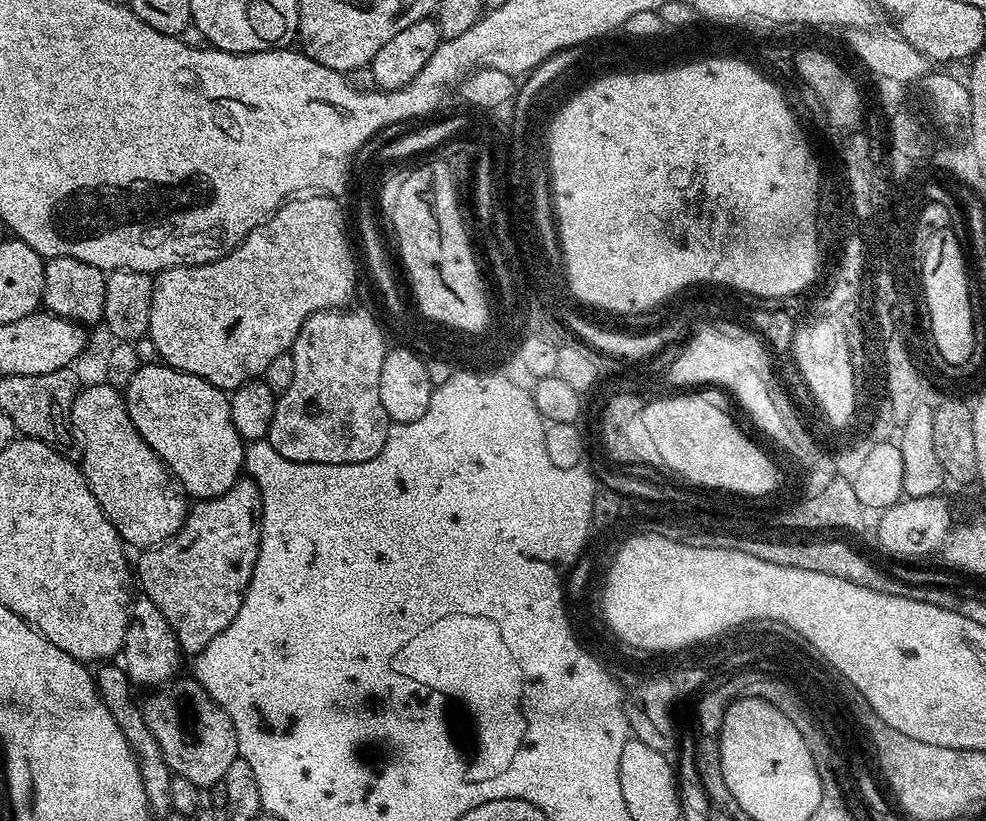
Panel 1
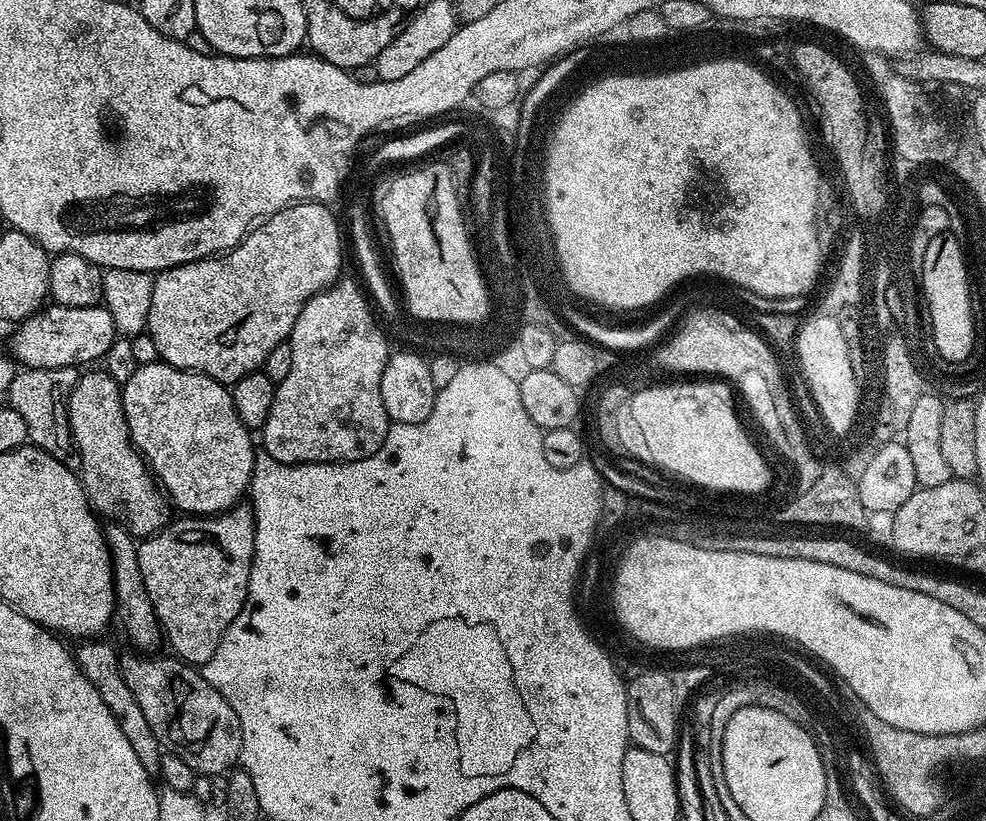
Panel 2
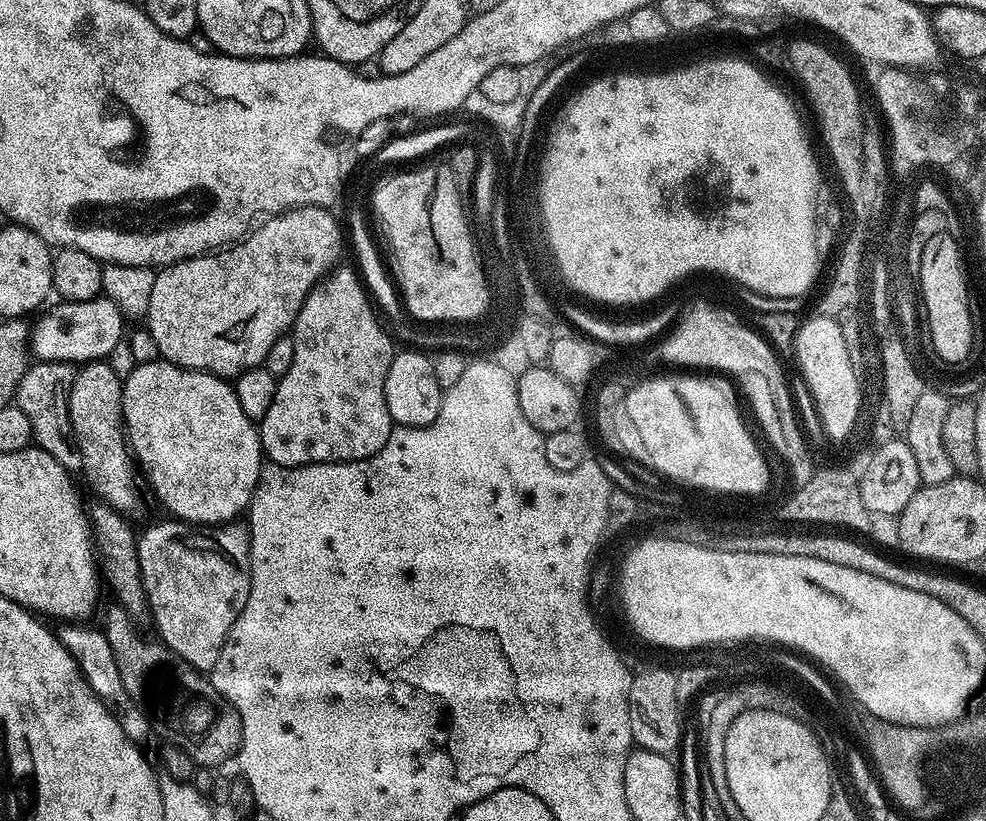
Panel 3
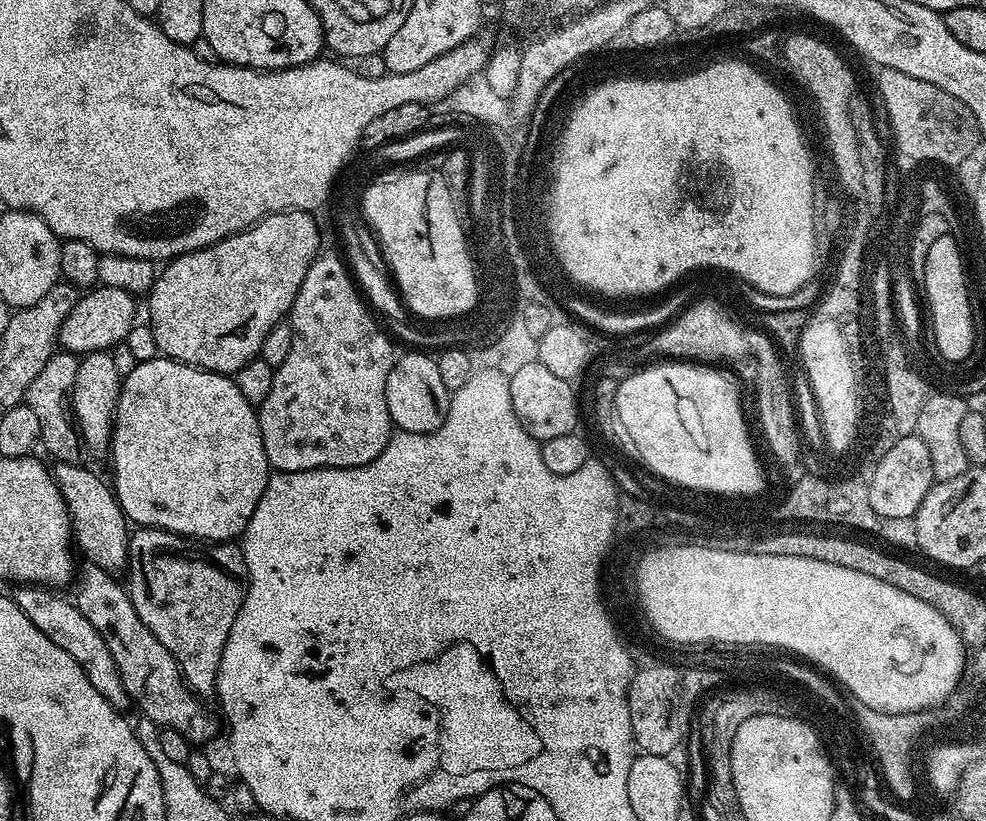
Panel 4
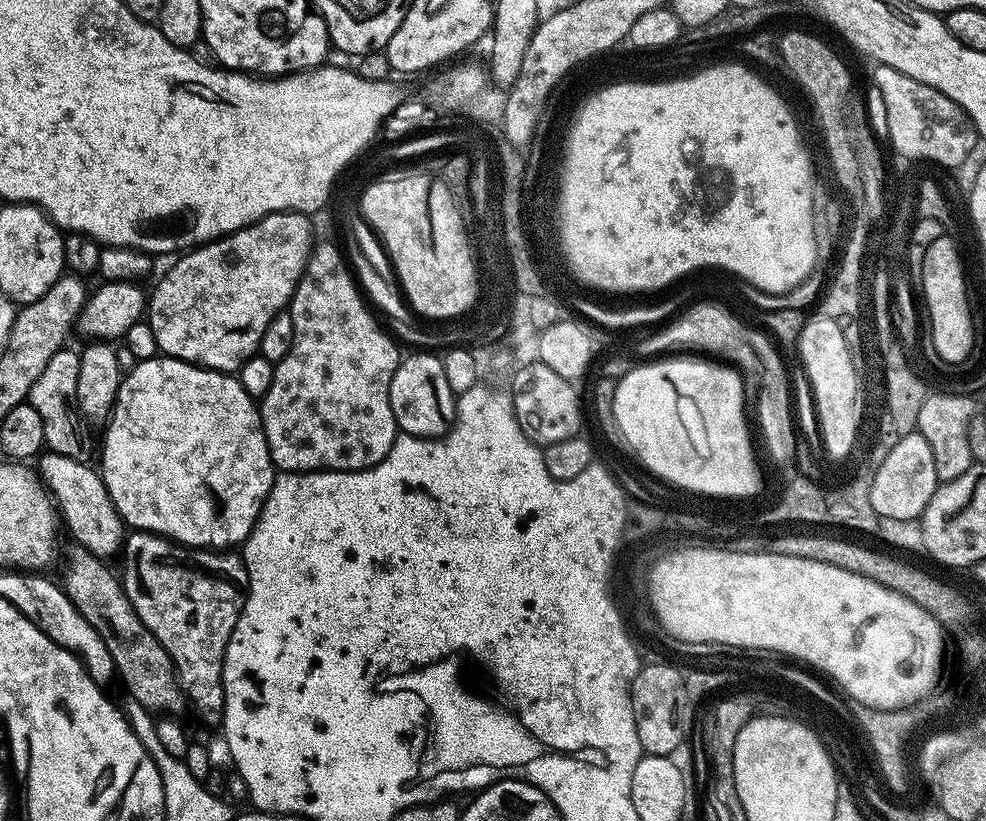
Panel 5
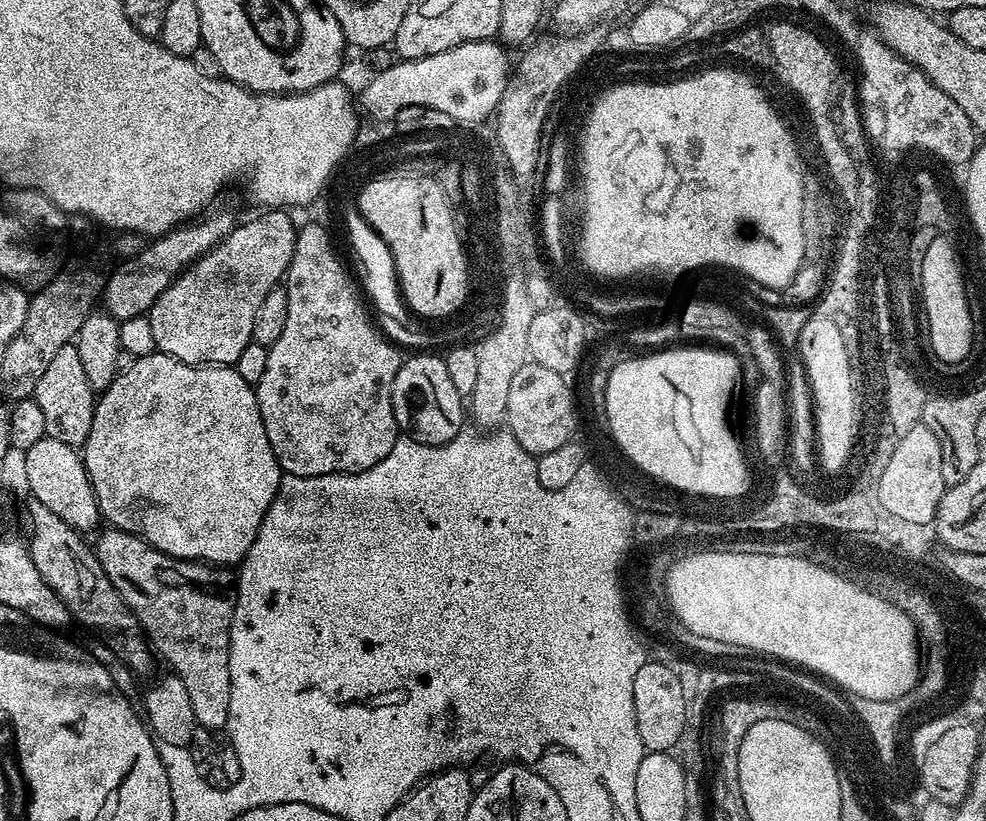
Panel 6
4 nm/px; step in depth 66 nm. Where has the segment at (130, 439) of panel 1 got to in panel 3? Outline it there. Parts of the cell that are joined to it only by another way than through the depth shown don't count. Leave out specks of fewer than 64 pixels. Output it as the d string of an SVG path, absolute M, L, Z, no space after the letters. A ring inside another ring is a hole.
M93 360L81 367L76 373L70 398L68 399L68 417L72 423L72 439L82 454L82 475L88 484L97 492L99 499L117 512L131 513L136 504L136 480L132 477L134 460L126 443L124 434L124 411L122 410L122 394L124 386L122 378L114 374L114 370L104 360Z

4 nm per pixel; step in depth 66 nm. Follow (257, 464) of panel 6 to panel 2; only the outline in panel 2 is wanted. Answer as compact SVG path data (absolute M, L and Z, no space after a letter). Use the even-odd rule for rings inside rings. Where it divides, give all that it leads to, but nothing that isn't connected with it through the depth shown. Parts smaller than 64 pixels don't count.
M163 362L141 364L134 378L122 385L124 413L132 443L156 477L167 499L192 516L214 516L237 507L245 499L252 483L252 471L258 451L252 445L253 433L238 418L231 391L214 378L200 372L188 372Z

